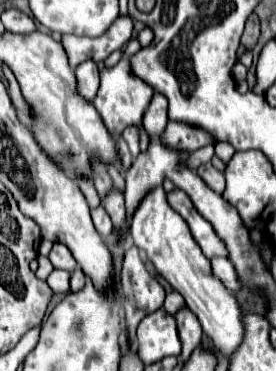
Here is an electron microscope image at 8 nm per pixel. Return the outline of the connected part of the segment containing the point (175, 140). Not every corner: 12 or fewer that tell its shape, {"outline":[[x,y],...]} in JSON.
{"outline":[[172,121],[166,145],[196,151],[216,137],[200,127]]}

